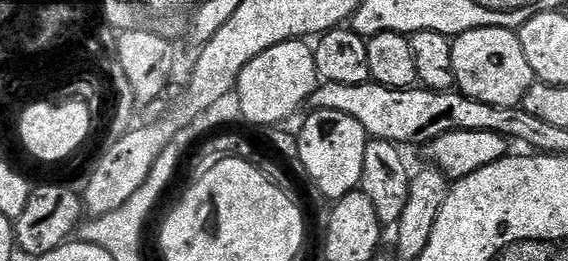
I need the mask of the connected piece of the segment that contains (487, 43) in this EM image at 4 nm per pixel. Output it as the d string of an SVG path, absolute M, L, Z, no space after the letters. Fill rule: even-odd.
M484 27L459 33L453 38L450 50L453 84L463 97L496 107L521 106L524 95L535 84L534 72L524 55L522 38L513 29Z

